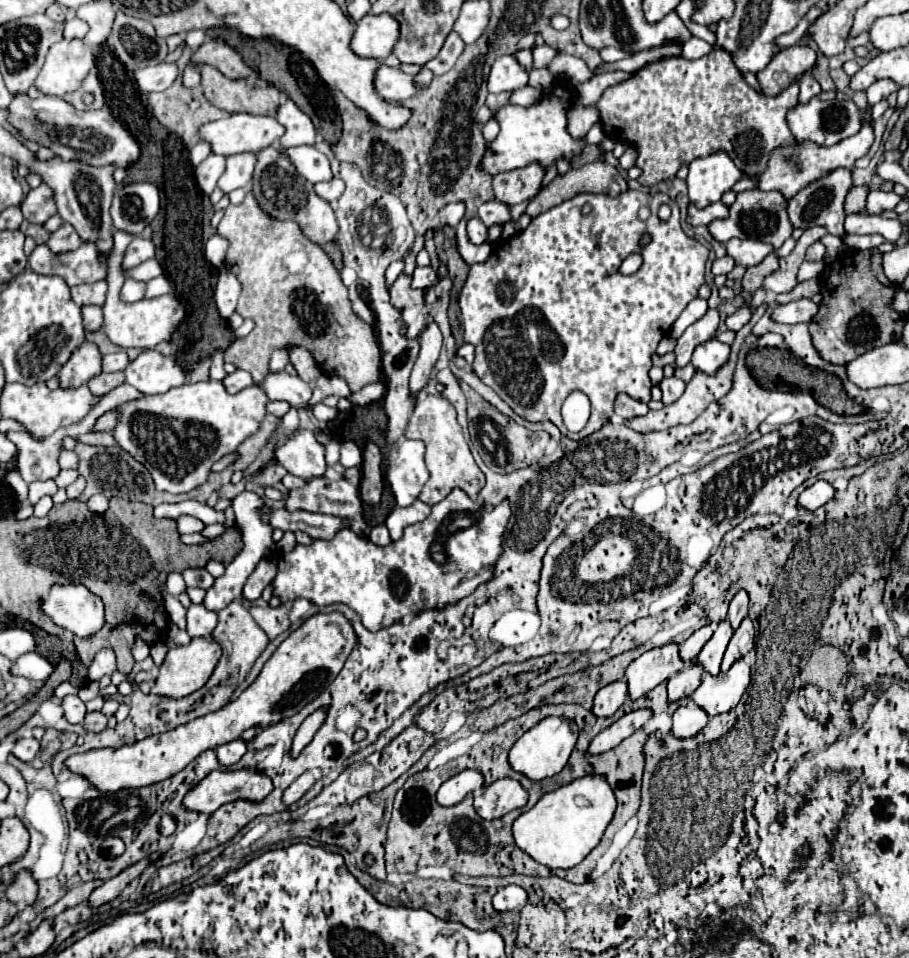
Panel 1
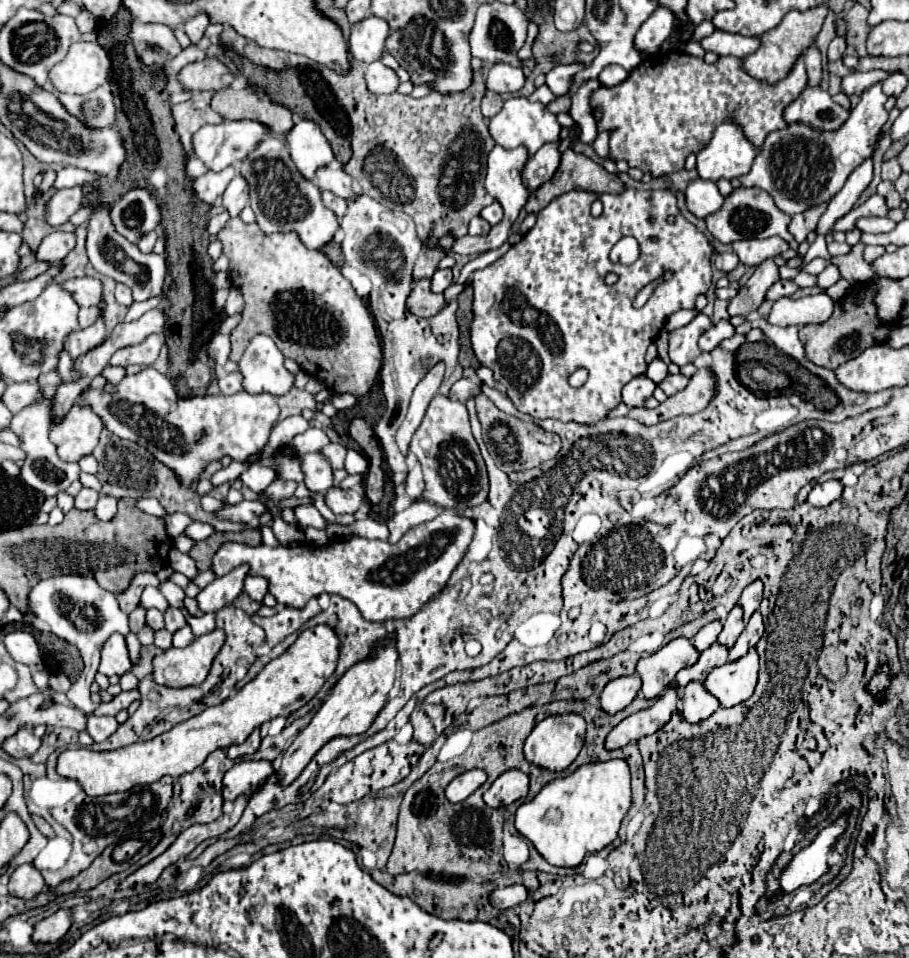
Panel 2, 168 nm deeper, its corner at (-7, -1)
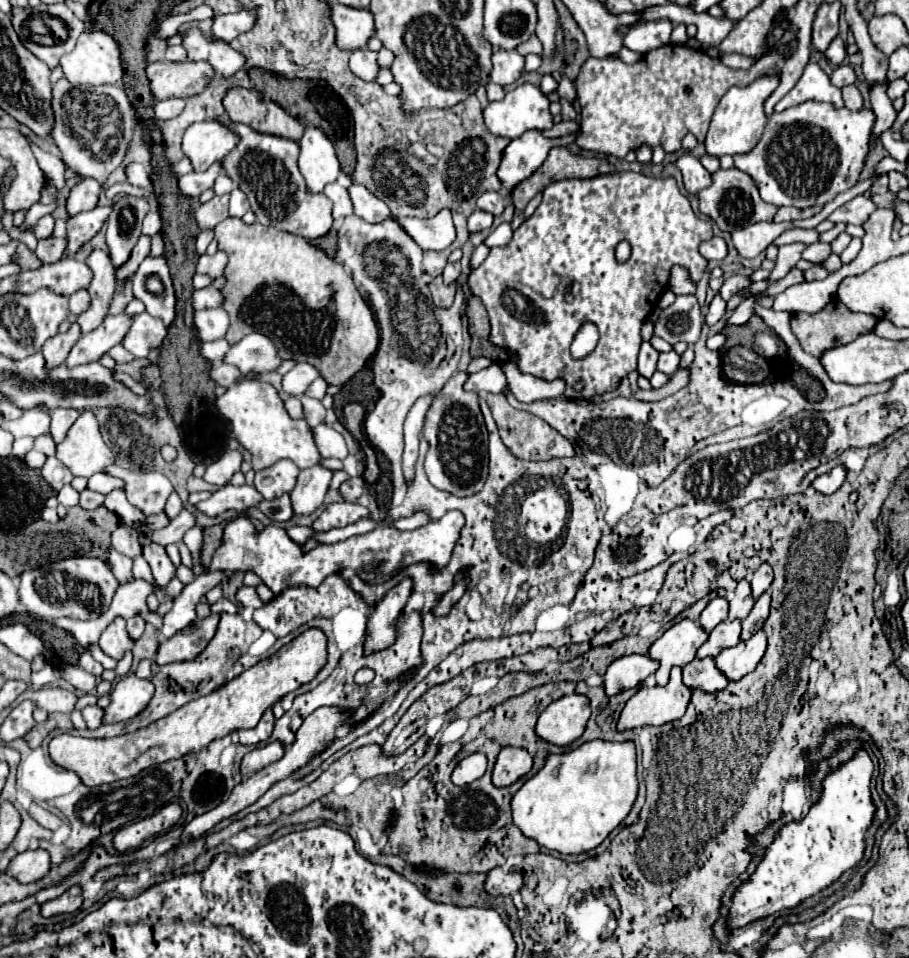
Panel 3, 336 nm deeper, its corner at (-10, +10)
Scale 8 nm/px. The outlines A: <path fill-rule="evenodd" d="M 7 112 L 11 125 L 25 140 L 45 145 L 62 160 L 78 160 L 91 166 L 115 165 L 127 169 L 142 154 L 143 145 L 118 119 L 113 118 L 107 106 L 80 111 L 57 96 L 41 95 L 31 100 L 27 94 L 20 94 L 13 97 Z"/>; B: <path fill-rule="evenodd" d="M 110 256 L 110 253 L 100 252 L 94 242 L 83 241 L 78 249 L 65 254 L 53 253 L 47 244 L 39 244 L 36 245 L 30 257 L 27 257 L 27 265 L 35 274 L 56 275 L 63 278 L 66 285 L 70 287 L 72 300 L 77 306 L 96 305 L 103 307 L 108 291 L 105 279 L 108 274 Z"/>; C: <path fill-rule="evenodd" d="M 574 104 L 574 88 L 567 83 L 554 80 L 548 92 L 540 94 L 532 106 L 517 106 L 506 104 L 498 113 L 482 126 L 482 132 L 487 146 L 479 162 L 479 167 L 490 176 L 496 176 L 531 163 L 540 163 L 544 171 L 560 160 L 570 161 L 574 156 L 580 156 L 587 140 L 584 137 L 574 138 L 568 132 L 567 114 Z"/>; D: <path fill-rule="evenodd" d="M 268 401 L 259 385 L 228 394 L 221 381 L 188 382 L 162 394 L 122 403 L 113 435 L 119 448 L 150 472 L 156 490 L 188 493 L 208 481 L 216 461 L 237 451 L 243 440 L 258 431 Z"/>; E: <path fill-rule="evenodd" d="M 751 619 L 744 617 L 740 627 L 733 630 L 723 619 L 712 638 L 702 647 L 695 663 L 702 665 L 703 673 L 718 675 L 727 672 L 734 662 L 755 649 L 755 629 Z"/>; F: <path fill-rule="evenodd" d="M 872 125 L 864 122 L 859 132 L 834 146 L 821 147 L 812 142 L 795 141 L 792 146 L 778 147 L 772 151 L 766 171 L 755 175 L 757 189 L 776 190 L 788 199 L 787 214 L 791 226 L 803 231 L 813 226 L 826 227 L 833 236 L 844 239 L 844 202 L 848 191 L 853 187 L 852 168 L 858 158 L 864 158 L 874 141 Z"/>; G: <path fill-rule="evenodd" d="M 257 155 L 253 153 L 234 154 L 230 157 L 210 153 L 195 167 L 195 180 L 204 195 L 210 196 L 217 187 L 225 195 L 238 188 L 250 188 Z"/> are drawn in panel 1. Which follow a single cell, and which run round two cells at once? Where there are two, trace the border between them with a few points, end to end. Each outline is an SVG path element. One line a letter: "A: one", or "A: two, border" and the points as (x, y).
A: one
B: two, border (104, 279), (92, 283), (79, 283), (70, 287)
C: two, border (494, 115), (497, 119), (499, 130), (487, 145)
D: one
E: two, border (734, 630), (721, 659), (721, 671)
F: two, border (851, 169), (849, 167), (832, 169), (824, 176), (818, 177), (802, 187), (788, 201)
G: two, border (226, 157), (224, 170), (217, 179), (217, 186)

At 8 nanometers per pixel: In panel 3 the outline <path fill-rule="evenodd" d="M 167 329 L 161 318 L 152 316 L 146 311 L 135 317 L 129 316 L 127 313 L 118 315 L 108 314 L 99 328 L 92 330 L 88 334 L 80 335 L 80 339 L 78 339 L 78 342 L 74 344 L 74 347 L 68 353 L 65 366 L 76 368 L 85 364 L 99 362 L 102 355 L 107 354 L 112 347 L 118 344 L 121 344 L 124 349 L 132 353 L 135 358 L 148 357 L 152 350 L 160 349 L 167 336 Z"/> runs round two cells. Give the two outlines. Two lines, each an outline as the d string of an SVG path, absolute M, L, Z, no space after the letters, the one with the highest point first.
M144 311L133 317L132 325L121 345L135 358L148 357L152 350L160 349L167 336L167 329L161 318Z
M127 313L108 314L99 328L88 334L80 335L78 342L71 348L65 360L65 366L76 368L85 364L99 362L102 355L121 344L132 325L133 316Z

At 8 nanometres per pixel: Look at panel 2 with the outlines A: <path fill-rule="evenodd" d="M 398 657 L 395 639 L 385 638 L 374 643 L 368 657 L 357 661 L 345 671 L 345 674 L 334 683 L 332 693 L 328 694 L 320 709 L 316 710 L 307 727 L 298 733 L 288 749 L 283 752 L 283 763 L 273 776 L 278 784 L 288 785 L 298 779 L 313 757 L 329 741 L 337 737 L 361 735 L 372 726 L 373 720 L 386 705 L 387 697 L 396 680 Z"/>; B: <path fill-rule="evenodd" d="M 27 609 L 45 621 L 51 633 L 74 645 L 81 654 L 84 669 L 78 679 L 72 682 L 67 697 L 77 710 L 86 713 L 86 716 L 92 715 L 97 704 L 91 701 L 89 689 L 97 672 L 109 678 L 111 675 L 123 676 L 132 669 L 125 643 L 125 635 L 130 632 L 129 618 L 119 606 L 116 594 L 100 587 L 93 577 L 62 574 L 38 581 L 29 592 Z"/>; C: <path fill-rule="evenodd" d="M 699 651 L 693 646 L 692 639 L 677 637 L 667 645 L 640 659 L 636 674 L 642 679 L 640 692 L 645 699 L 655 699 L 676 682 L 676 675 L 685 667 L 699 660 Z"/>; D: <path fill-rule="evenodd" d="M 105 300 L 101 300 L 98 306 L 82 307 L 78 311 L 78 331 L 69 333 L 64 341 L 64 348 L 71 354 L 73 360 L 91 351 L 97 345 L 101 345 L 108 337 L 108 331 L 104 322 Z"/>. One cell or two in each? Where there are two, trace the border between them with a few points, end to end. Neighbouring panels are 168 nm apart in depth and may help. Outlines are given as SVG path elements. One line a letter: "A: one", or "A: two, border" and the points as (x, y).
A: one
B: two, border (124, 636), (120, 632), (115, 632), (102, 645), (97, 667), (98, 671)
C: one
D: two, border (98, 306), (98, 314), (92, 323), (80, 328)

